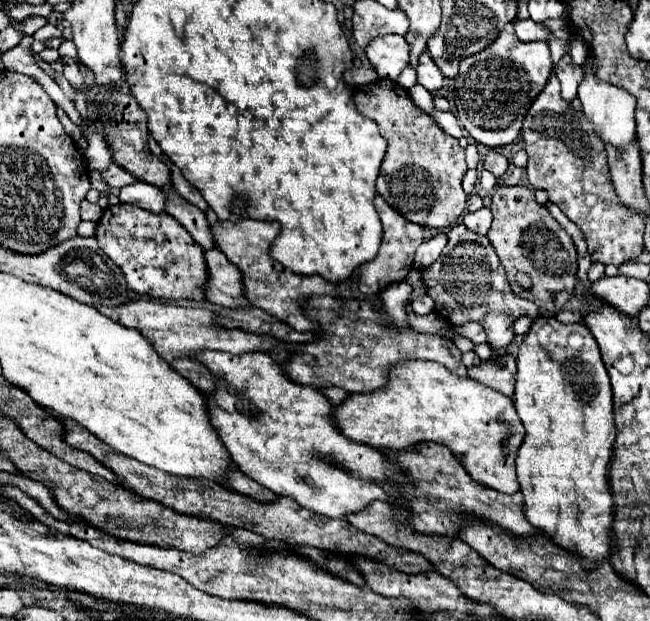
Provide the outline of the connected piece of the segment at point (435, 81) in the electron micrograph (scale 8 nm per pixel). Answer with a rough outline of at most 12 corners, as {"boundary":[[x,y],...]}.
{"boundary":[[425,51],[419,55],[417,81],[437,91],[443,85],[443,73]]}

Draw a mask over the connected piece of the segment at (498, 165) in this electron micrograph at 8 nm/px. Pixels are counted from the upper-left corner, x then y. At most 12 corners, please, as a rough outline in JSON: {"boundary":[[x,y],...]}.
{"boundary":[[489,151],[483,167],[495,177],[507,171],[509,161],[497,151]]}

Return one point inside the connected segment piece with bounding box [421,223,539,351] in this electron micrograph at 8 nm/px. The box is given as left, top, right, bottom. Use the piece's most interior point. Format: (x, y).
(460, 283)

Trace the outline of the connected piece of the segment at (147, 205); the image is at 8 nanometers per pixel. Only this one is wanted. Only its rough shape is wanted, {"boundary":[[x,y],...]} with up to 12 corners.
{"boundary":[[135,181],[123,187],[119,201],[161,213],[163,191]]}

